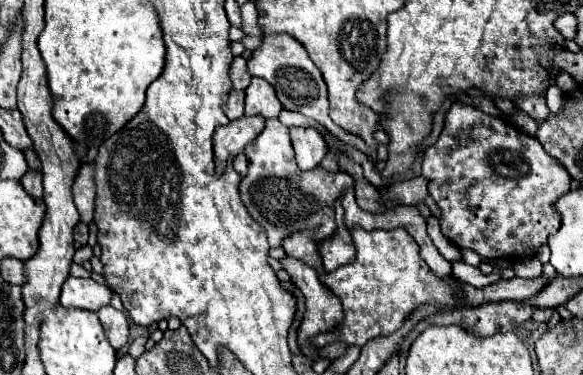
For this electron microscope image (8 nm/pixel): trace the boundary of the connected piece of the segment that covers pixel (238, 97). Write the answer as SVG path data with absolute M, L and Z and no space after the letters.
M232 90L230 96L228 96L228 102L224 104L222 110L224 110L224 114L226 114L230 120L242 118L242 116L244 116L244 92Z

